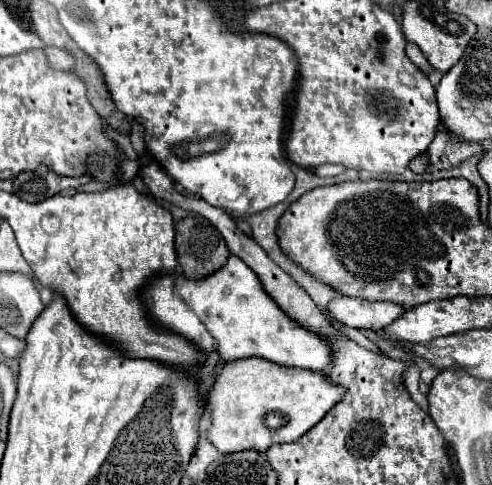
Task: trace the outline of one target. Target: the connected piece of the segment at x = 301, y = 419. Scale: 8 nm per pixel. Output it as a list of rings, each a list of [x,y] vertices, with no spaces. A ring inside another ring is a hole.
[[[262,358],[234,360],[216,370],[216,380],[208,396],[212,418],[208,438],[224,454],[242,450],[266,452],[272,444],[294,442],[304,436],[328,414],[330,406],[336,406],[342,400],[344,394],[346,388],[330,382],[326,374],[316,370],[276,366]],[[268,412],[284,416],[286,424],[278,430],[268,428],[264,424],[264,416]]]

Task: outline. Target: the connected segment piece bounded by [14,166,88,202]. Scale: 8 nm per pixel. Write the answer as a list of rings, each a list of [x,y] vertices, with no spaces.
[[[42,166],[36,172],[18,174],[14,178],[14,194],[24,202],[42,202],[66,188],[78,188],[84,182],[88,182],[88,178],[58,176],[50,168]]]

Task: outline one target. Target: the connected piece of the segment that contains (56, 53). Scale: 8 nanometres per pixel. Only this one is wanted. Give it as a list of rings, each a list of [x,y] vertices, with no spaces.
[[[46,48],[44,52],[46,52],[48,60],[50,60],[50,66],[54,66],[56,70],[72,70],[74,68],[74,58],[66,50],[62,50],[62,48]]]

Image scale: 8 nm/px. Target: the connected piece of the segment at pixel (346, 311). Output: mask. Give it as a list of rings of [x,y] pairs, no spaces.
[[[336,298],[328,304],[326,312],[352,328],[384,330],[390,322],[400,318],[408,308],[392,302],[368,302],[358,298]]]

